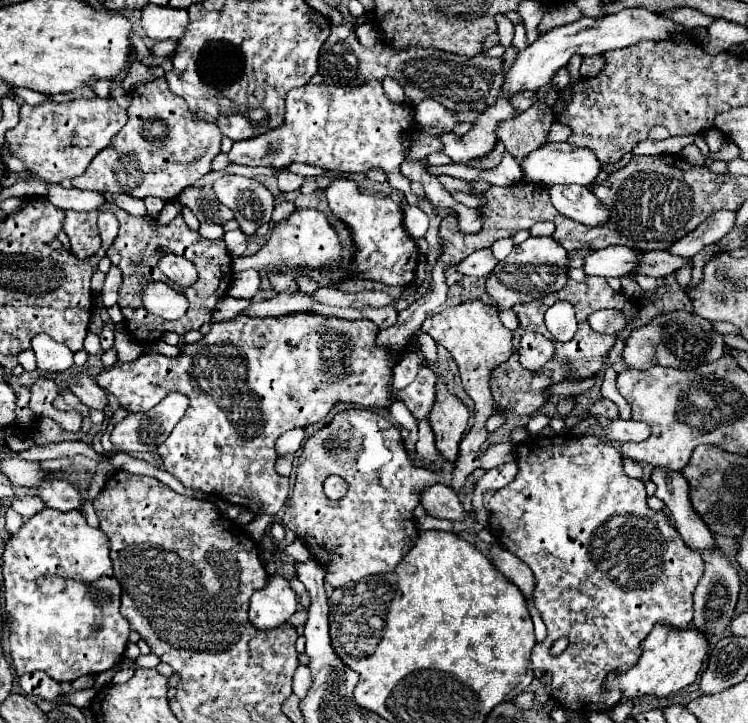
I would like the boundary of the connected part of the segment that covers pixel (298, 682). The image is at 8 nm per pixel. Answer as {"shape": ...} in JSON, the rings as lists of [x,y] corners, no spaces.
{"shape":[[[298,666],[296,674],[294,674],[294,694],[298,698],[304,698],[306,696],[306,690],[312,686],[312,676],[310,676],[310,670],[306,666]]]}

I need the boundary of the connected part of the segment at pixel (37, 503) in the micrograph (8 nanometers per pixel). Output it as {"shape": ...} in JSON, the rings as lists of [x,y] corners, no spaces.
{"shape":[[[24,496],[24,498],[14,498],[10,504],[20,516],[24,518],[32,518],[36,512],[40,512],[44,508],[44,502],[38,496]]]}

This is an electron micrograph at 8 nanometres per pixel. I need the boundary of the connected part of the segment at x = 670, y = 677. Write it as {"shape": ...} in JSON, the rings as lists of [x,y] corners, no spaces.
{"shape":[[[656,624],[656,628],[648,634],[644,640],[644,654],[640,656],[638,664],[630,668],[626,674],[620,676],[608,676],[606,688],[620,688],[624,692],[624,698],[634,700],[634,698],[646,698],[646,696],[670,696],[672,692],[682,690],[684,686],[690,686],[700,668],[702,660],[708,652],[708,640],[704,634],[700,634],[694,628],[672,628],[666,624]]]}

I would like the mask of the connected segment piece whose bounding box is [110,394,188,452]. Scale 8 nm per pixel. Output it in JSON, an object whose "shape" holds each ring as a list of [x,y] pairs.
{"shape":[[[168,394],[158,406],[148,412],[128,414],[110,432],[110,440],[122,452],[154,452],[160,442],[168,438],[172,428],[184,416],[188,398],[182,394]]]}

